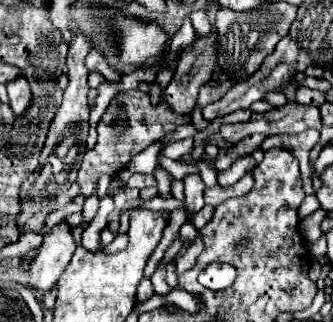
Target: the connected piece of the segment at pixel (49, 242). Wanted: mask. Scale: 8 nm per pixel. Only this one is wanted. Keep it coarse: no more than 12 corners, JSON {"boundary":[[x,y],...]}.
{"boundary":[[61,219],[31,261],[31,283],[41,293],[57,283],[77,243]]}

